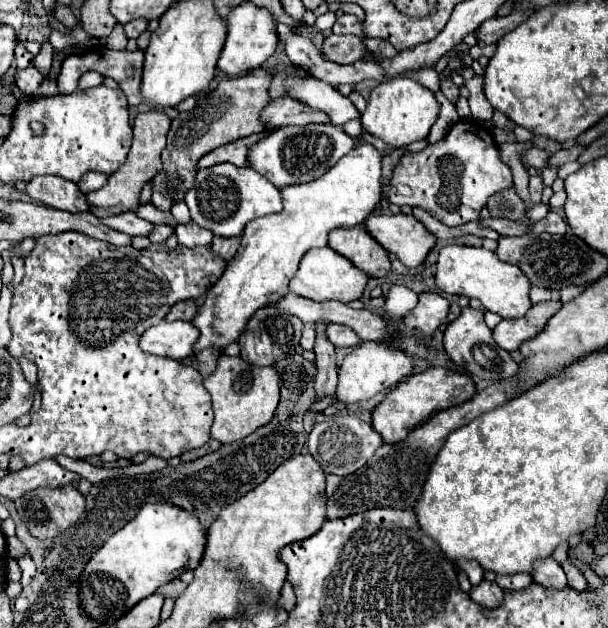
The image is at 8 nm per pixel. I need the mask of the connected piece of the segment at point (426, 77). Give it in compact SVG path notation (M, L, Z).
M431 69L431 71L417 71L415 75L407 75L407 77L419 81L419 83L425 85L427 89L431 89L433 93L439 91L439 75L435 73L435 69Z

